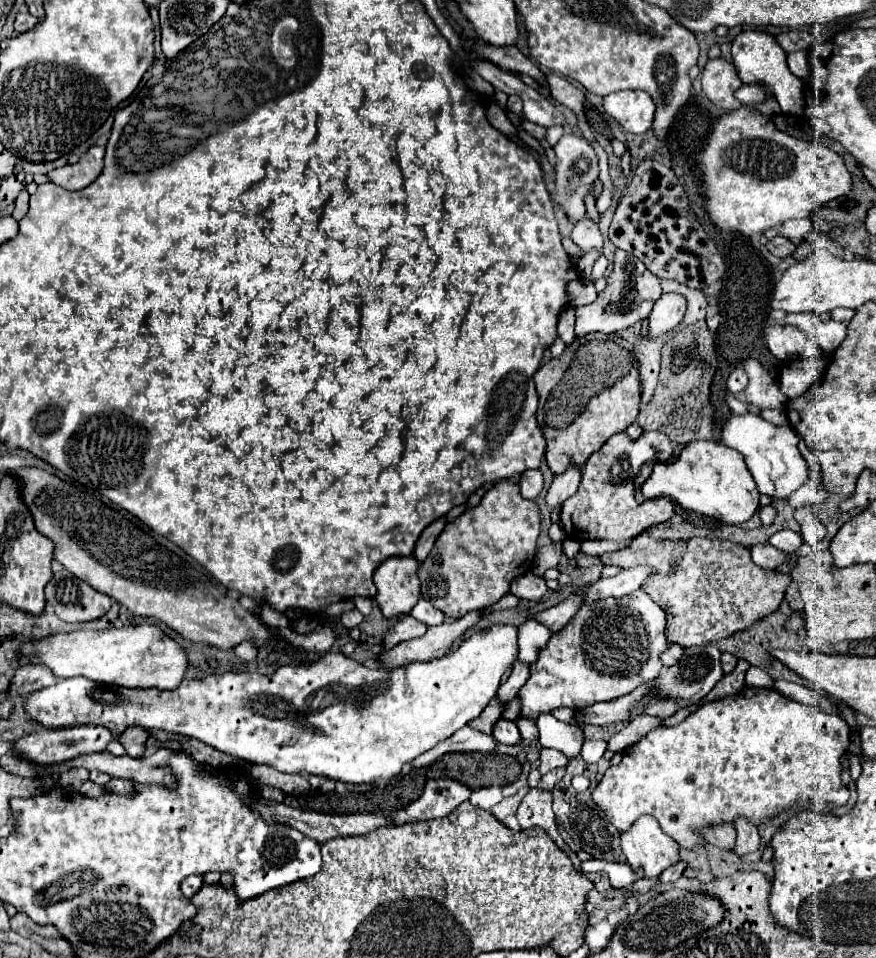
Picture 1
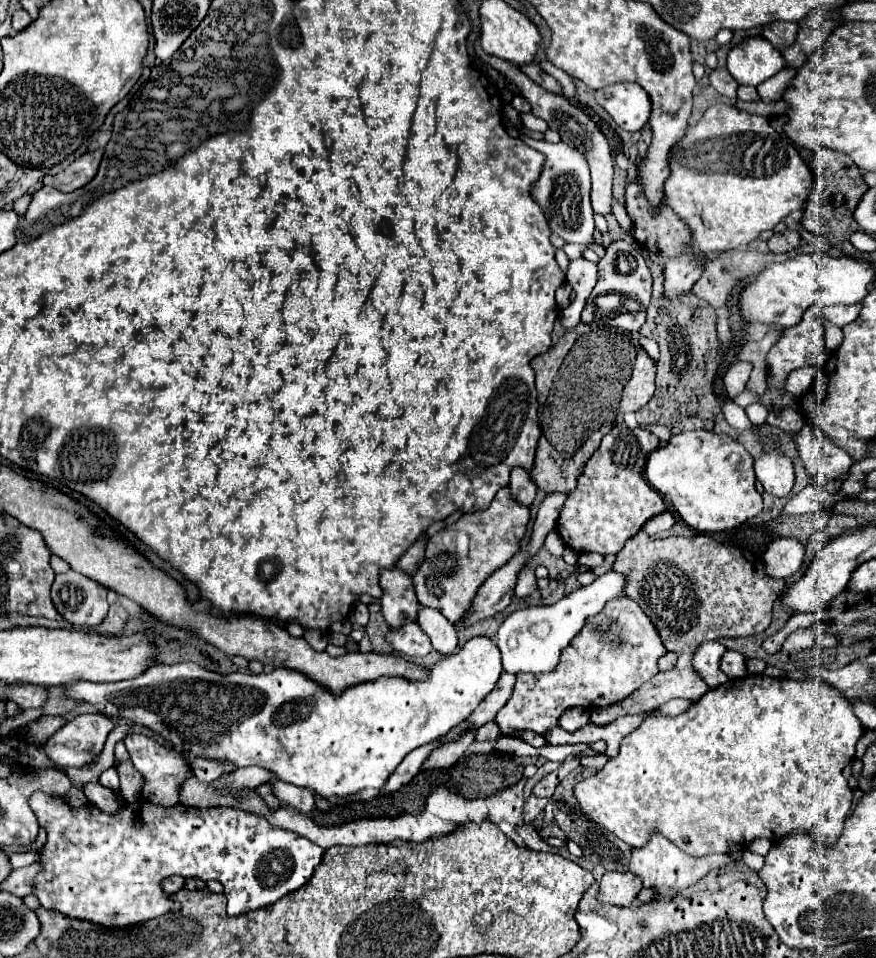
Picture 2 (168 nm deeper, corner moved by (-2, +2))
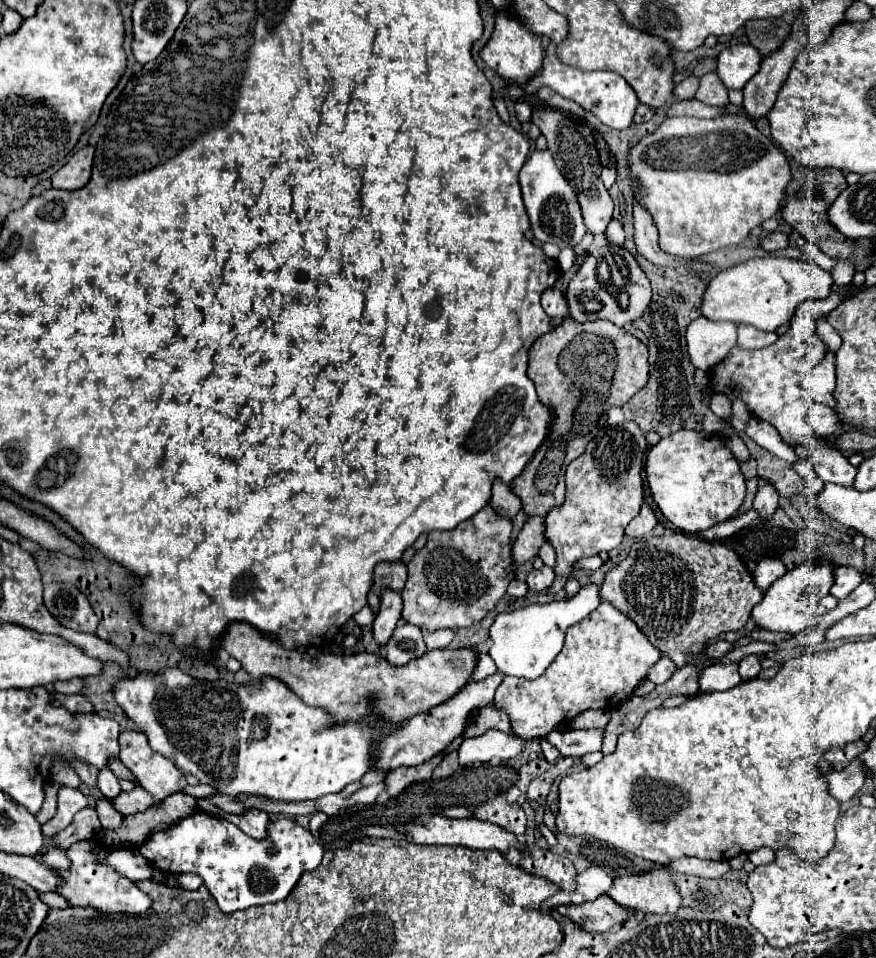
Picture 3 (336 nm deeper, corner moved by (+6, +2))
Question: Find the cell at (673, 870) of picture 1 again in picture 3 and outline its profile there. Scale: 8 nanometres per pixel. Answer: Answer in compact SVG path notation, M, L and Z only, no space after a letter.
M599 895L595 901L589 901L589 903L563 905L561 913L567 919L571 919L575 925L583 927L585 931L605 933L605 931L611 931L613 925L625 923L631 911L617 907L617 903L609 899L609 895Z

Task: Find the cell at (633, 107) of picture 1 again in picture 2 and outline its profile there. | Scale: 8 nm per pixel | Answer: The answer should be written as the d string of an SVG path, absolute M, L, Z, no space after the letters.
M615 83L595 91L597 103L625 131L641 131L651 115L651 99L637 83Z

